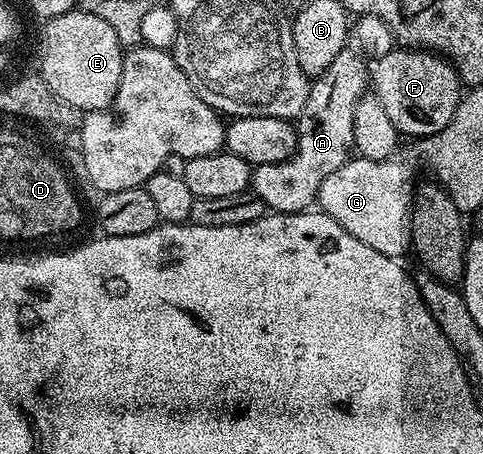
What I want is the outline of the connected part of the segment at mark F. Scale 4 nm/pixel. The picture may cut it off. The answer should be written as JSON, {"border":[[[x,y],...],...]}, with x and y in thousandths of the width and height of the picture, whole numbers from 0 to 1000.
{"border":[[[814,106],[799,123],[776,130],[766,154],[768,205],[778,207],[783,220],[791,220],[799,249],[807,253],[807,267],[816,271],[822,291],[830,297],[853,295],[845,300],[855,306],[888,304],[899,291],[915,291],[915,282],[932,273],[957,214],[952,196],[957,196],[957,183],[942,145],[930,130],[890,110]]]}

